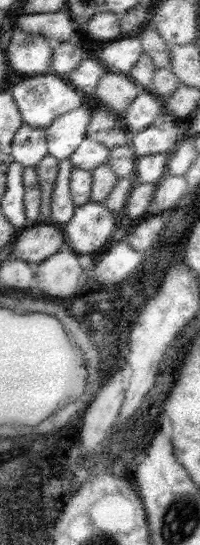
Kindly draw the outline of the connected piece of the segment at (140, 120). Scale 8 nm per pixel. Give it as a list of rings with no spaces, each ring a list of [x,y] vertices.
[[[145,90],[135,97],[129,108],[119,117],[128,126],[130,134],[145,130],[163,110],[159,97]]]

